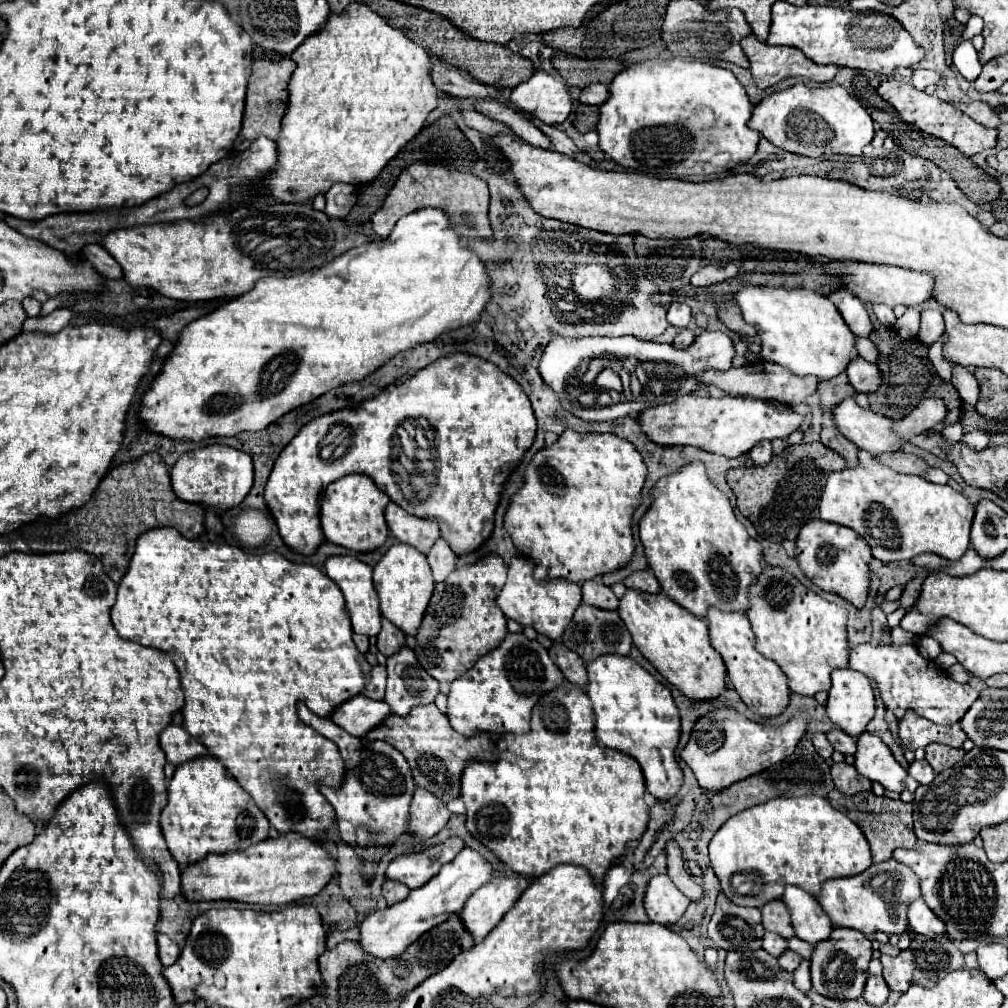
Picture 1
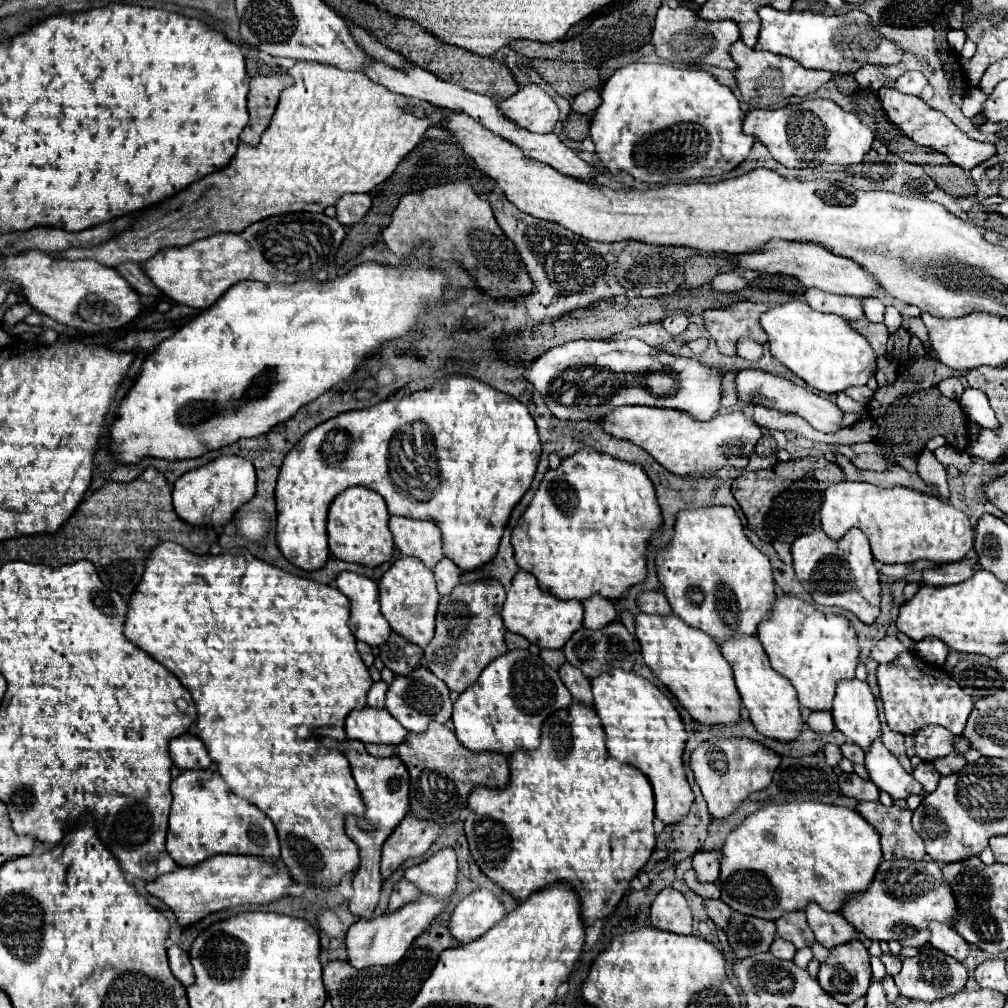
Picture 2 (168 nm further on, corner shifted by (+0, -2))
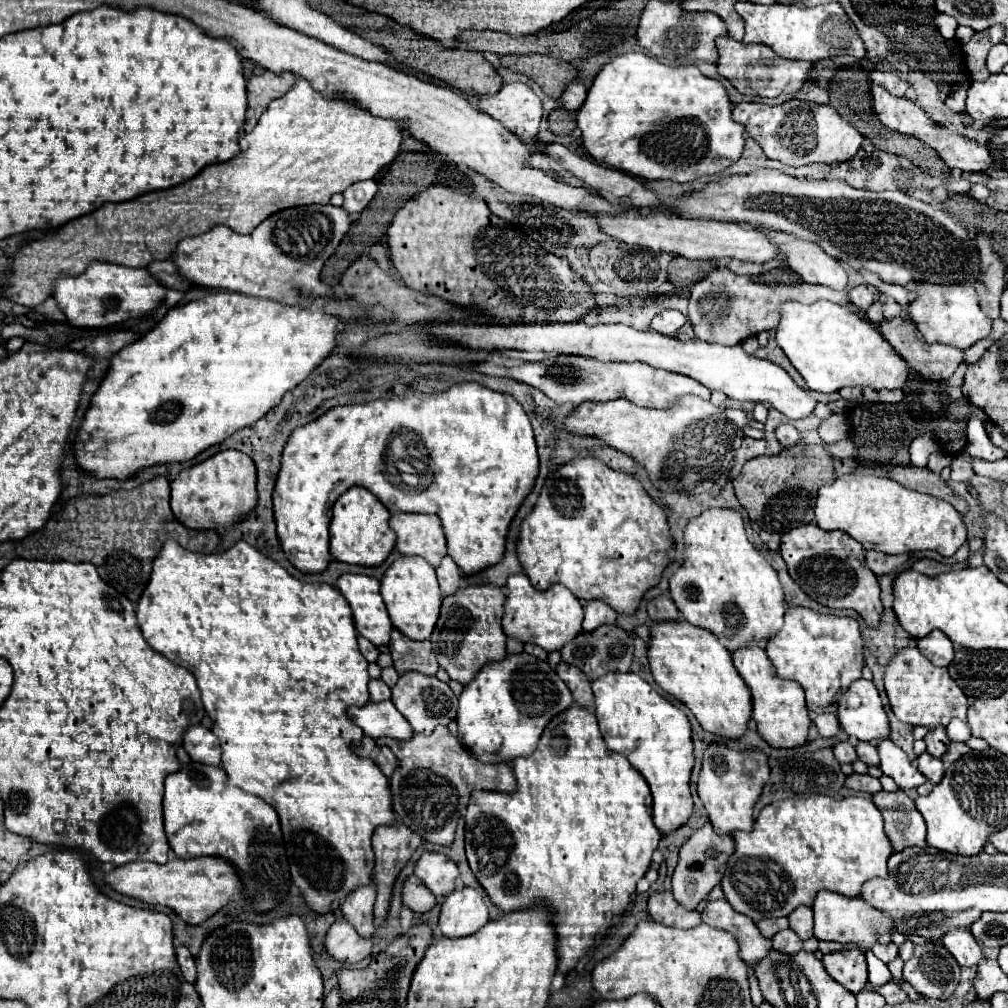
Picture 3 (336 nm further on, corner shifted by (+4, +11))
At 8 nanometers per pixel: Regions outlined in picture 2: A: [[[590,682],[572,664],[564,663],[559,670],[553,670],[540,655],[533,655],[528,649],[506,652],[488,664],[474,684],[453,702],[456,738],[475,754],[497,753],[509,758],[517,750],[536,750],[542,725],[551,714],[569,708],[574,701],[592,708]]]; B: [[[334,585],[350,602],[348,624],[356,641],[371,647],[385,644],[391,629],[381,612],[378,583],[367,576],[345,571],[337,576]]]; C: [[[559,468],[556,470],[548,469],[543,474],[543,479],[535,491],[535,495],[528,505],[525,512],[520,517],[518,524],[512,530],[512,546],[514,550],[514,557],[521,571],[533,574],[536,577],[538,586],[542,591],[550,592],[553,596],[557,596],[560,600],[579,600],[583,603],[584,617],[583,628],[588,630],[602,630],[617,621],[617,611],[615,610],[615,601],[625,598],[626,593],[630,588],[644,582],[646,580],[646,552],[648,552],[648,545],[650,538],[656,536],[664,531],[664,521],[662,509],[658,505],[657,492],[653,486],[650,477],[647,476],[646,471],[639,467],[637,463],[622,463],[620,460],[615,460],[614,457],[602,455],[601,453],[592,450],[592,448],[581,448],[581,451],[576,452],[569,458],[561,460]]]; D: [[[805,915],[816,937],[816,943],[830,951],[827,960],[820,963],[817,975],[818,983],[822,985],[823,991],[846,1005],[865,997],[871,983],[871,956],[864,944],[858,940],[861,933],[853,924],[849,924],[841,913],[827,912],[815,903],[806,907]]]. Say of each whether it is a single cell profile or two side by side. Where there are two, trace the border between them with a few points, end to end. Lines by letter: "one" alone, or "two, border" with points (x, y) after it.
A: two, border (557, 670), (563, 685), (574, 700)
B: one
C: two, border (582, 602), (595, 594), (602, 595), (613, 602)
D: two, border (857, 939), (846, 941), (828, 950)

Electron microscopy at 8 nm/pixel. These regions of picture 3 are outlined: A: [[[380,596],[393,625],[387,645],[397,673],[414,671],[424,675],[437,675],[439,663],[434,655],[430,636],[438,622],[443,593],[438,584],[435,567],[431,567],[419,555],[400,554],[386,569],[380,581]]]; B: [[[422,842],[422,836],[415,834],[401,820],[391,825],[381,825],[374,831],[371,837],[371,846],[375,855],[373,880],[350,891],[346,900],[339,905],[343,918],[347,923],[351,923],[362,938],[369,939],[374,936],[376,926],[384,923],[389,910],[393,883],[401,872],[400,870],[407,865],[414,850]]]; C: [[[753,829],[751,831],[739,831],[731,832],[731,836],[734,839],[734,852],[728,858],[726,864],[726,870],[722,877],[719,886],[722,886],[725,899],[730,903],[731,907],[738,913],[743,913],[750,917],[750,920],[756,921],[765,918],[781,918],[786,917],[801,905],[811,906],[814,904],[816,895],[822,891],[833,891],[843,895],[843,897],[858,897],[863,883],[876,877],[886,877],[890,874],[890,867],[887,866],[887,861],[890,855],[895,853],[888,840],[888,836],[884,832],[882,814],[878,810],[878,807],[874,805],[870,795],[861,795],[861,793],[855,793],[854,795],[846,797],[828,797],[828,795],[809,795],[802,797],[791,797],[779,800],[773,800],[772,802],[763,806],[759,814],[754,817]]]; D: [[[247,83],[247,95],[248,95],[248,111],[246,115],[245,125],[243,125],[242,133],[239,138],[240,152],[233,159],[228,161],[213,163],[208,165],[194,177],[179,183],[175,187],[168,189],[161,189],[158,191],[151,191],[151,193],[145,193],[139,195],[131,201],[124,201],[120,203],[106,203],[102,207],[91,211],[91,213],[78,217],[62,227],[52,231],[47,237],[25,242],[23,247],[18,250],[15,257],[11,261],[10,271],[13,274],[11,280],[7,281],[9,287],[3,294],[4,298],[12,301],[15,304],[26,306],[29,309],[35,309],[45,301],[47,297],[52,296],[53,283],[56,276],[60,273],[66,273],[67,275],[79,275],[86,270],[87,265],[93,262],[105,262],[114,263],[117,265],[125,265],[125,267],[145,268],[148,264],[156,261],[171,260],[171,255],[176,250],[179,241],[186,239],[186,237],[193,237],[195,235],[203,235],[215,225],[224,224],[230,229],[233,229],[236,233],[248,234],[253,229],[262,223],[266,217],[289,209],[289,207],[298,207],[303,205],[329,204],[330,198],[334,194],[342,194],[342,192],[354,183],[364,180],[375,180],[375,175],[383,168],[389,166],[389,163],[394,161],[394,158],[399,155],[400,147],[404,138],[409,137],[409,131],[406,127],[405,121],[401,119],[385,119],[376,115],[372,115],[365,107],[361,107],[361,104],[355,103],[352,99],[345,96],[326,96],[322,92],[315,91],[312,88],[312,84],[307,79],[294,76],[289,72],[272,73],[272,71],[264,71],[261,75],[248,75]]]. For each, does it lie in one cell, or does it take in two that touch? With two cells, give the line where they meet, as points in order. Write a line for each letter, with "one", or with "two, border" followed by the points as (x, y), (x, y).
A: two, border (393, 628), (397, 628), (410, 638), (429, 640)
B: two, border (373, 880), (375, 883), (375, 899), (372, 914), (376, 925)
C: one
D: two, border (295, 76), (292, 85), (265, 108), (255, 126), (251, 130), (242, 133)

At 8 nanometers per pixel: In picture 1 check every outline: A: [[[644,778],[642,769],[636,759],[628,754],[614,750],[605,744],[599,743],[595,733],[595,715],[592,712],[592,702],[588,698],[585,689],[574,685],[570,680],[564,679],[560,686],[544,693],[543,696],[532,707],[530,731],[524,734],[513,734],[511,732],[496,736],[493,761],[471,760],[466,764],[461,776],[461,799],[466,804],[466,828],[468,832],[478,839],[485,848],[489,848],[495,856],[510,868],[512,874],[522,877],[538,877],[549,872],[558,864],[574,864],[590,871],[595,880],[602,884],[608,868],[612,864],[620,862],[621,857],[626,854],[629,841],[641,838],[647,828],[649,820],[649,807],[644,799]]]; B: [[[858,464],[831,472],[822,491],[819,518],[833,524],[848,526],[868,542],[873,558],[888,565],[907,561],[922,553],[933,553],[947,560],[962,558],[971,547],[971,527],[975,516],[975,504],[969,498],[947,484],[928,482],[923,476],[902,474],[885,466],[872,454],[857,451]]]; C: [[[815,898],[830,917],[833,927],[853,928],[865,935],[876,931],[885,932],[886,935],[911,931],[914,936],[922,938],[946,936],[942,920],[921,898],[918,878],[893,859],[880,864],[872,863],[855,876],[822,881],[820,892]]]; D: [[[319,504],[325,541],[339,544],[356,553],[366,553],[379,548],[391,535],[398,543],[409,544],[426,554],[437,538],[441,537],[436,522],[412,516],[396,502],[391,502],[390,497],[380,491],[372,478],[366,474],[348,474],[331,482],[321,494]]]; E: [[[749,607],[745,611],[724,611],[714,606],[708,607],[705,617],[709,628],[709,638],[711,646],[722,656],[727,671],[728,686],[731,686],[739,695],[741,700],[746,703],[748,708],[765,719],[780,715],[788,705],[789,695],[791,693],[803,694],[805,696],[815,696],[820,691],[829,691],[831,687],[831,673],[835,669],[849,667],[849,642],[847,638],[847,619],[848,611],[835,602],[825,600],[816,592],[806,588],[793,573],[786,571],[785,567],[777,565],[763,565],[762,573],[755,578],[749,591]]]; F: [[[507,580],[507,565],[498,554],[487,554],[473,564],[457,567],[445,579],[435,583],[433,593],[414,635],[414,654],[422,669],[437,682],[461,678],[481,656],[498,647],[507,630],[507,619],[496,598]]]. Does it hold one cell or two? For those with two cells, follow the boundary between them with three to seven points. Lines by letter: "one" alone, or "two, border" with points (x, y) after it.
A: one
B: one
C: two, border (920, 897), (916, 897), (906, 907), (906, 926), (910, 930)
D: two, border (390, 501), (385, 506), (383, 512), (389, 534)
E: two, border (745, 611), (744, 613), (754, 636), (754, 646), (781, 669), (791, 692)
F: one

